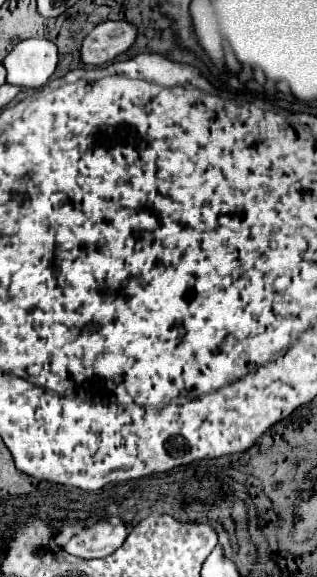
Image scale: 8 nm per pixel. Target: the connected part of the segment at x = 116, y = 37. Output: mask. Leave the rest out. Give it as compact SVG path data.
M107 21L97 25L81 45L81 61L85 65L103 65L127 51L135 41L137 29L125 21Z

